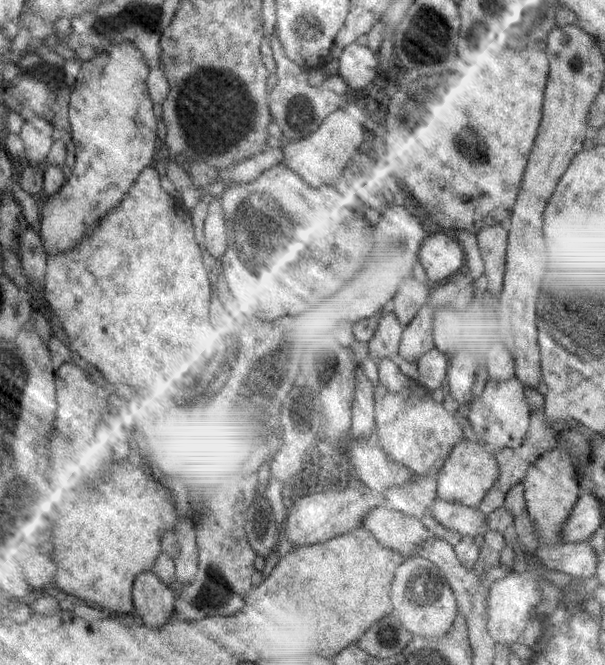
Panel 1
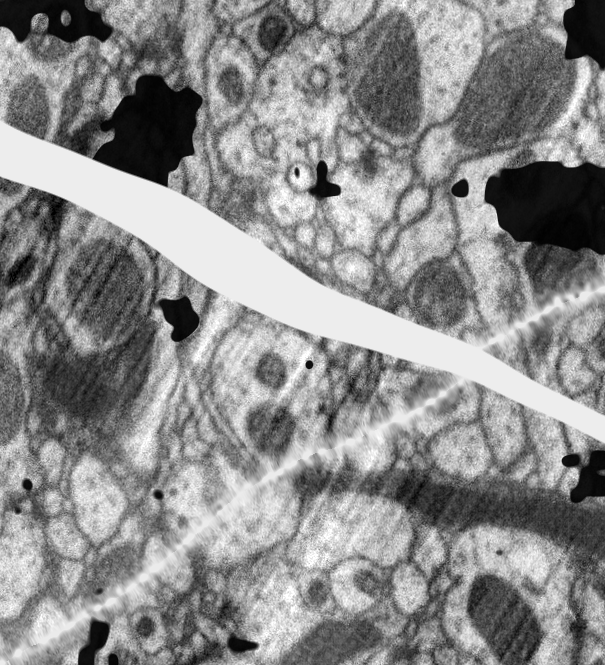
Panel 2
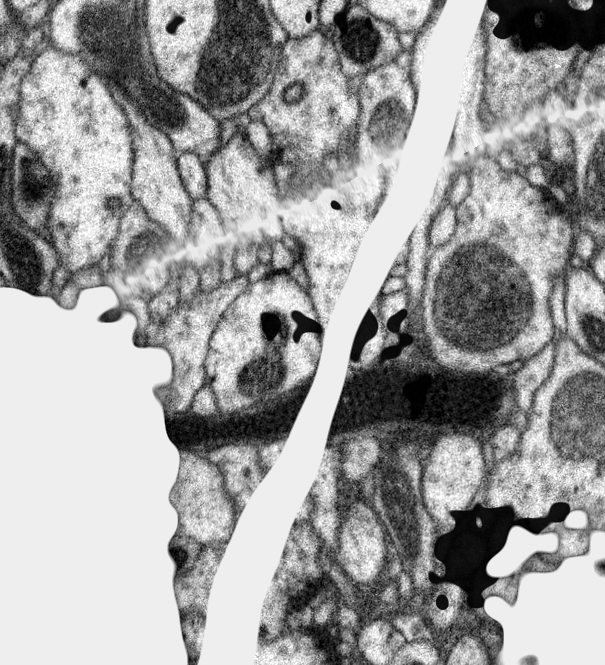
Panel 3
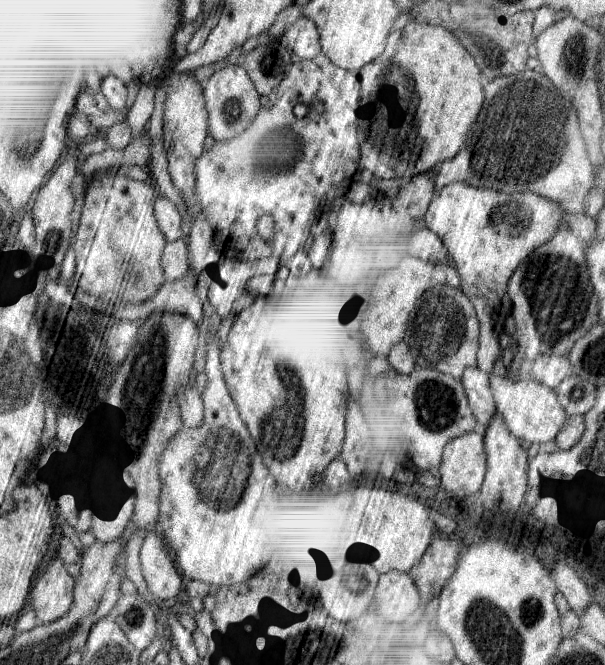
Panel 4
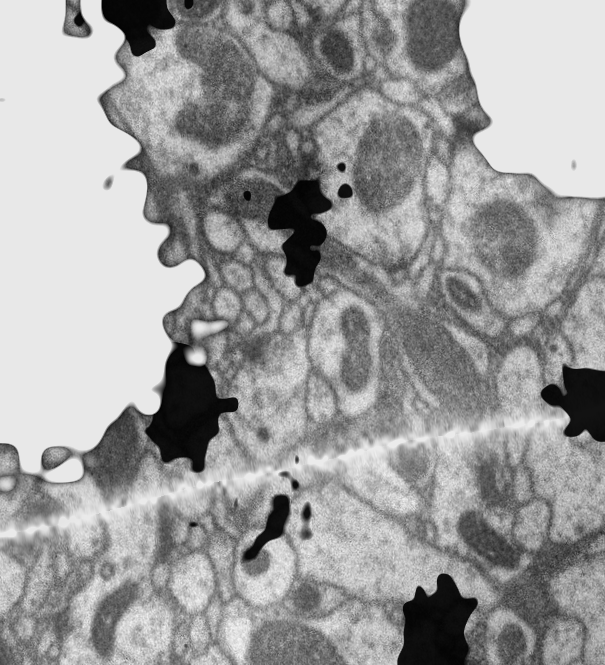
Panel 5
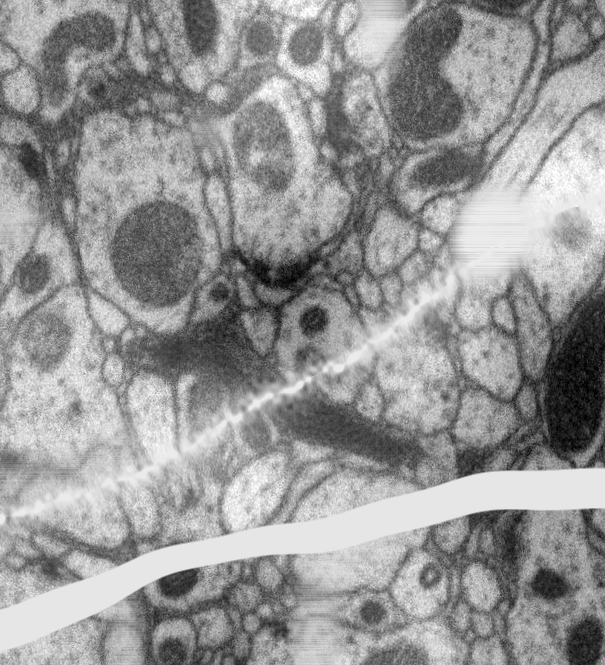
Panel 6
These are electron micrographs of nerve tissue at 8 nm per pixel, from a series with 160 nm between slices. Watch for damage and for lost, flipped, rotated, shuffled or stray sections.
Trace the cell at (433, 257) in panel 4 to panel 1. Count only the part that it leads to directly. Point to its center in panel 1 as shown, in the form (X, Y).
(440, 257)

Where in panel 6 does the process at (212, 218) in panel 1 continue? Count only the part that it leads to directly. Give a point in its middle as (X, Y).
(218, 196)

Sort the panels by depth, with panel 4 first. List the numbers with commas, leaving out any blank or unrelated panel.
4, 2, 3, 6, 5, 1

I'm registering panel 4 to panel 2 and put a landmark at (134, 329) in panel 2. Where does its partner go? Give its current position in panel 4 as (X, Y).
(153, 310)

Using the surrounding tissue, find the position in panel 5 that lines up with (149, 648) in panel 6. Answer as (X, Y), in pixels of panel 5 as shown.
(545, 617)

